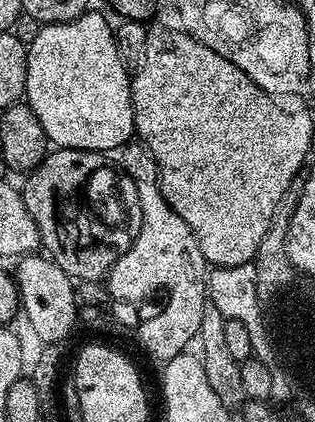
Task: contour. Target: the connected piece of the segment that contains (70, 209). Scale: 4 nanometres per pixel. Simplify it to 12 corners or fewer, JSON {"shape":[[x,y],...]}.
{"shape":[[59,147],[25,176],[45,254],[105,280],[134,242],[100,151]]}

